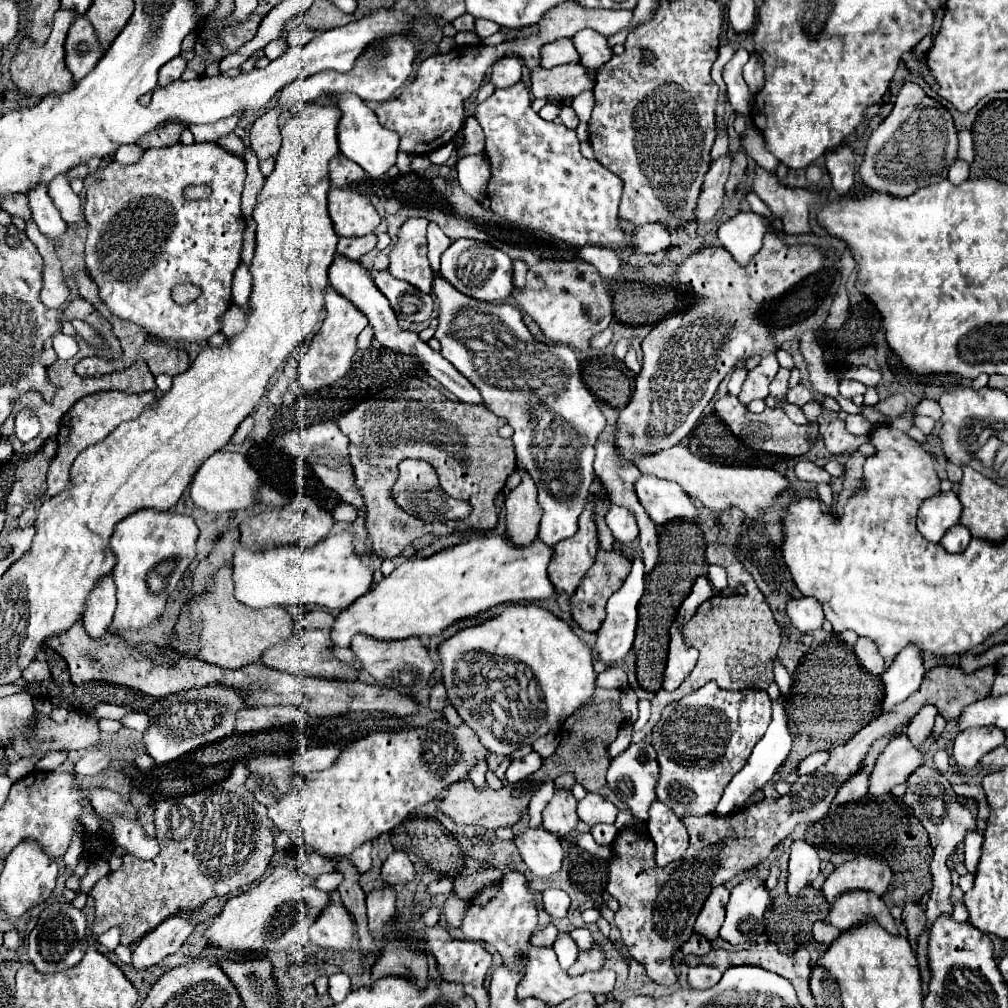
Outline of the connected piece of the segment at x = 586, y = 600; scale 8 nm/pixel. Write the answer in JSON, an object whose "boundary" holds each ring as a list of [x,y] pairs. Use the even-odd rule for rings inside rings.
{"boundary":[[[598,550],[598,554],[596,554],[596,562],[594,562],[594,566],[586,572],[586,576],[582,578],[582,582],[580,582],[580,586],[578,586],[578,590],[572,594],[572,598],[570,598],[570,604],[572,604],[572,618],[578,622],[578,626],[582,628],[582,630],[586,630],[586,632],[596,632],[598,628],[600,628],[600,624],[602,624],[602,620],[604,620],[604,608],[606,608],[606,602],[608,602],[608,598],[624,584],[624,580],[626,580],[626,576],[630,574],[630,566],[632,566],[632,562],[624,556],[624,554],[620,554],[620,552],[616,552],[616,550],[612,550],[612,552],[606,552],[606,550]]]}

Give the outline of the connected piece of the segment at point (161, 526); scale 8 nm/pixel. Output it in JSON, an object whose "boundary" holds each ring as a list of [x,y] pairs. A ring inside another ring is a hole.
{"boundary":[[[142,508],[116,524],[110,546],[116,554],[112,574],[118,588],[118,606],[108,630],[120,634],[126,628],[144,628],[158,620],[164,612],[168,594],[176,588],[184,570],[196,556],[196,538],[198,526],[194,518],[174,514],[172,510],[160,512],[154,508]]]}

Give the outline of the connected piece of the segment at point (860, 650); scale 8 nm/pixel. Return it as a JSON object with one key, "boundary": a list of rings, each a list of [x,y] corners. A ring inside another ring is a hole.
{"boundary":[[[858,638],[858,642],[854,644],[854,654],[858,658],[858,662],[874,676],[880,676],[884,672],[884,658],[880,656],[878,648],[874,646],[872,640],[868,638]]]}

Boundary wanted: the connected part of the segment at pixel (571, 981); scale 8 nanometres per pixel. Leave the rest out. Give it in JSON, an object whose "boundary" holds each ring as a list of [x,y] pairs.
{"boundary":[[[510,868],[502,876],[500,882],[490,886],[490,896],[484,898],[482,892],[478,892],[470,900],[460,930],[464,932],[464,936],[468,940],[478,940],[478,942],[486,942],[486,944],[494,946],[500,952],[504,966],[508,966],[508,968],[524,966],[524,974],[518,984],[518,990],[516,990],[518,998],[536,996],[548,1004],[560,1004],[562,1000],[568,1000],[580,992],[610,994],[614,990],[616,974],[612,970],[608,974],[606,968],[602,968],[598,972],[584,972],[580,976],[568,976],[568,972],[560,968],[552,946],[538,948],[530,942],[536,926],[538,926],[538,898],[534,892],[530,892],[528,878],[522,872],[518,872],[516,868]]]}

